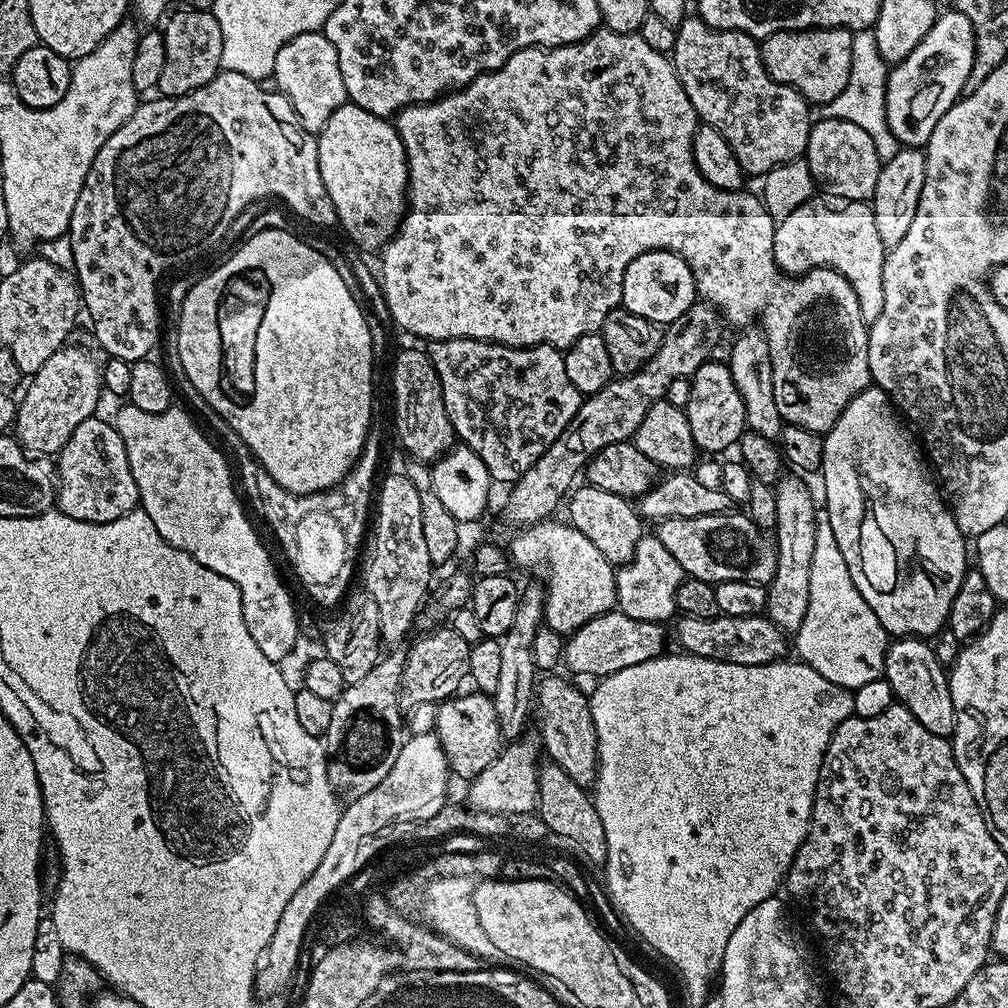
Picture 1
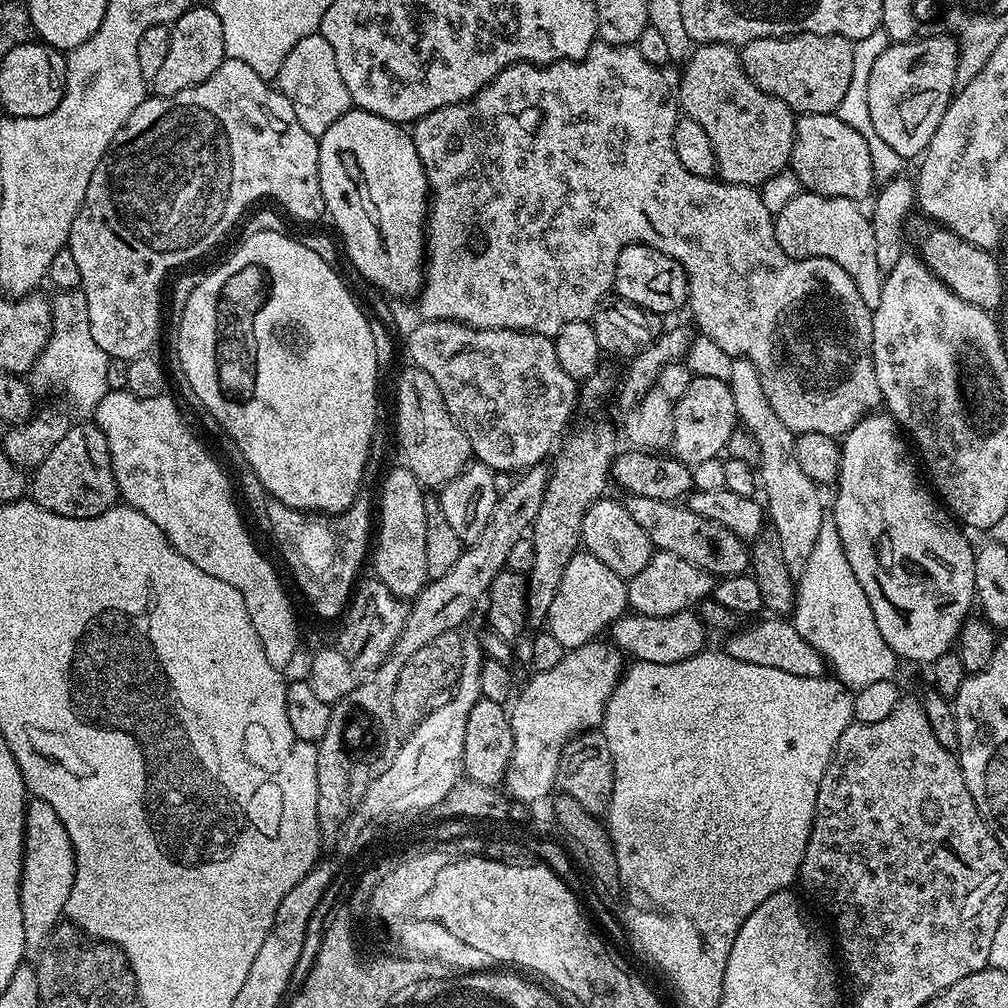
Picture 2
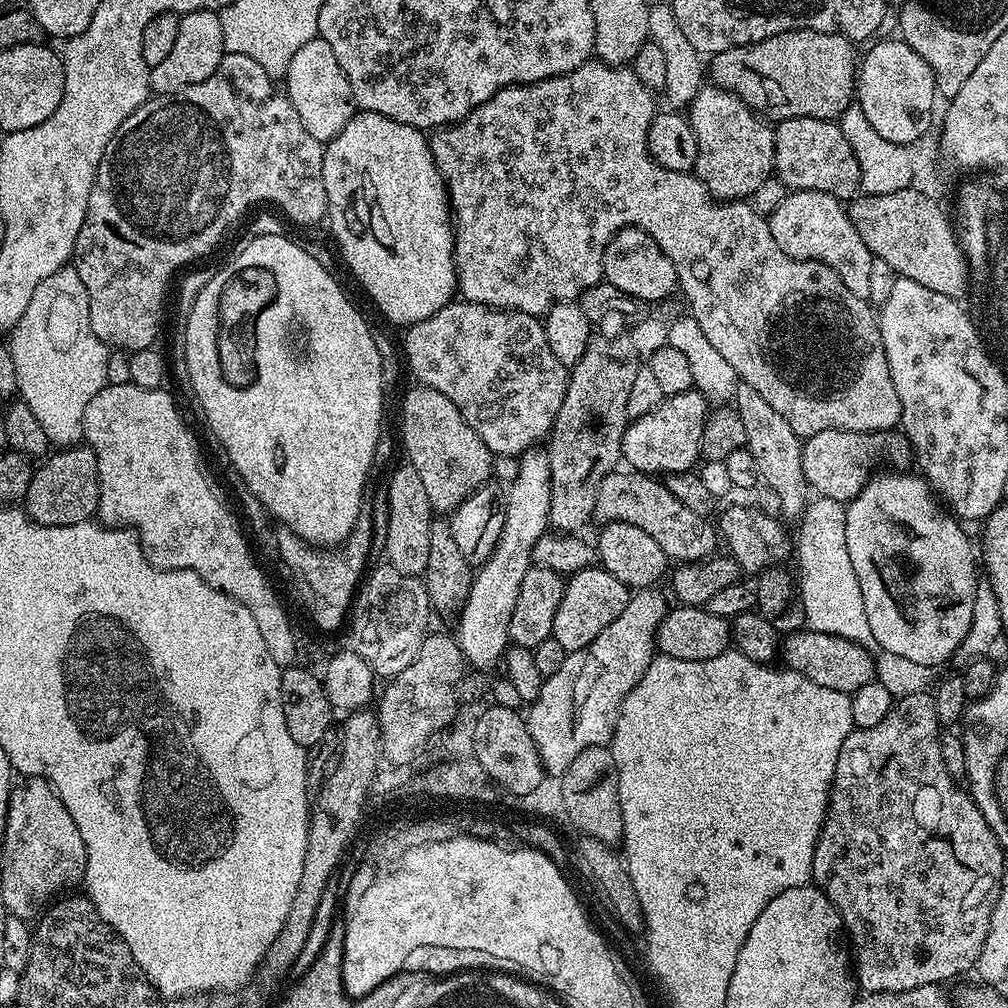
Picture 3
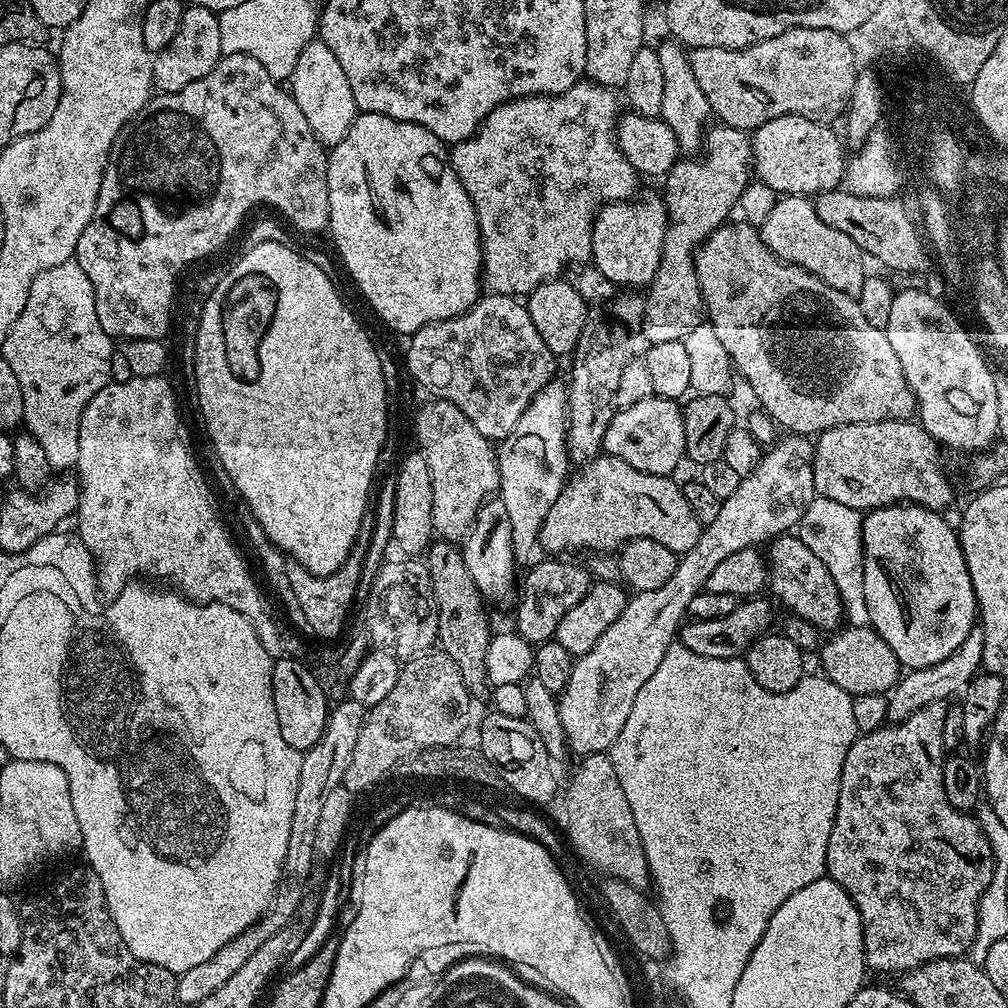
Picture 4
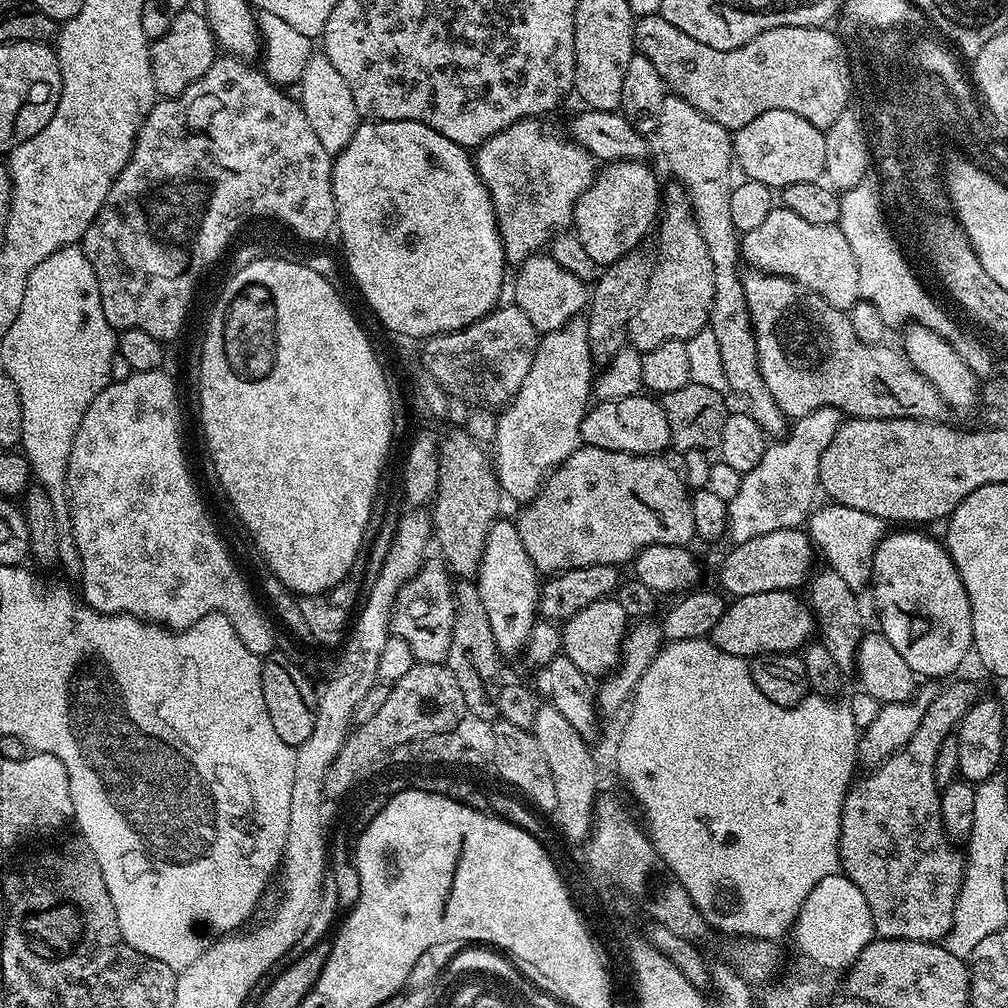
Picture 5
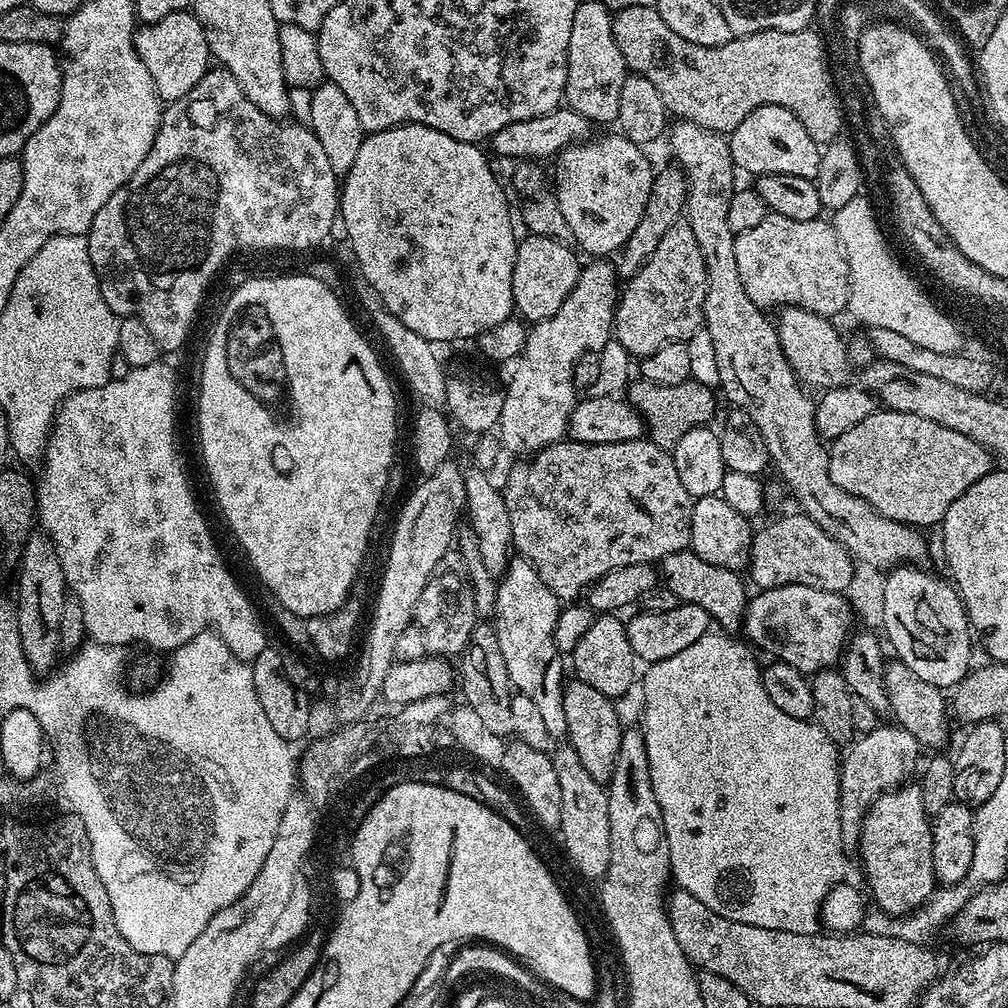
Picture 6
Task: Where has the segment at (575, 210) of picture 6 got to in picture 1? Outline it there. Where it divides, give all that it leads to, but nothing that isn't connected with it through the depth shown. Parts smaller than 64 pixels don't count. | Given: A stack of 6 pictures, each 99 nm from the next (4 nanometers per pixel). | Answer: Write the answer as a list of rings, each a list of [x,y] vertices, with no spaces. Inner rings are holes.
[[[657,250],[655,252],[640,252],[638,258],[626,266],[626,274],[622,282],[623,311],[634,314],[643,320],[649,320],[657,326],[673,324],[690,306],[697,303],[698,289],[695,275],[688,263],[679,252]]]

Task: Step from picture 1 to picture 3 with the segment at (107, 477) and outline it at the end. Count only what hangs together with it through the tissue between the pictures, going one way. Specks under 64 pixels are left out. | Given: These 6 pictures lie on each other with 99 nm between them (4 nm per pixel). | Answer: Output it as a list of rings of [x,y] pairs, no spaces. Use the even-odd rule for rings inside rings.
[[[73,446],[53,451],[35,469],[22,501],[30,519],[42,526],[70,526],[92,520],[100,507],[100,483],[96,456],[87,446]]]

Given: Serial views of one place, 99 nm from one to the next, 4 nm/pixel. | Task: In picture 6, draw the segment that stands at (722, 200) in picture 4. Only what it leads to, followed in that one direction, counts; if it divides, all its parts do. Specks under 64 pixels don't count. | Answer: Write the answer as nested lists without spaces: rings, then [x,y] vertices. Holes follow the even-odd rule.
[[[686,222],[670,226],[658,250],[623,285],[614,313],[614,339],[634,358],[654,354],[667,344],[679,344],[698,331],[704,323],[706,302],[706,262]]]

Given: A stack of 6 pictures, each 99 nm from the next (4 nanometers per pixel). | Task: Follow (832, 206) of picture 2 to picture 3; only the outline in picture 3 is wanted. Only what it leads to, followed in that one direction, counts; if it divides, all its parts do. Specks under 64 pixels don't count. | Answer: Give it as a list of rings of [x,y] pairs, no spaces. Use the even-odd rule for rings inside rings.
[[[789,191],[788,197],[767,217],[774,242],[787,256],[795,260],[817,260],[835,267],[838,278],[858,298],[868,300],[870,294],[870,262],[872,252],[862,242],[862,234],[854,230],[854,222],[848,217],[848,209],[841,201],[825,192]]]

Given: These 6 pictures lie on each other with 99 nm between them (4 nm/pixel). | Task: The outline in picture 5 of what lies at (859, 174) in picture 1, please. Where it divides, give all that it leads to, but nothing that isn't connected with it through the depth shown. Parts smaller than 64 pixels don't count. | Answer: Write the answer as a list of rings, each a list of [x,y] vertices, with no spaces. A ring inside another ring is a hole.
[[[766,110],[766,114],[758,114],[754,122],[746,122],[746,126],[735,129],[732,150],[739,171],[741,168],[747,179],[762,182],[773,190],[794,186],[794,182],[817,182],[824,176],[826,138],[823,131],[814,127],[810,122],[806,122],[806,118],[798,118],[798,114],[790,110]]]

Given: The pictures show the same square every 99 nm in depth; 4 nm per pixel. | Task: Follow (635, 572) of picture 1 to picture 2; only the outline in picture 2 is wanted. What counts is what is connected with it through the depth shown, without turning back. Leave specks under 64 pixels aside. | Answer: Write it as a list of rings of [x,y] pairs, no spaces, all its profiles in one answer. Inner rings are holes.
[[[659,550],[653,551],[650,562],[646,562],[638,574],[627,581],[628,606],[633,613],[642,616],[669,616],[695,609],[701,600],[712,595],[714,577],[712,573],[678,558],[678,554],[670,554]]]

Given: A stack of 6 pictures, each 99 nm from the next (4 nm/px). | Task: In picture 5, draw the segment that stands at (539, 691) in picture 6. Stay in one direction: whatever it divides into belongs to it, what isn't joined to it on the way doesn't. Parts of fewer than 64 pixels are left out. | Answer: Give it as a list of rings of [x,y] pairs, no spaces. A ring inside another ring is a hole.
[[[497,518],[490,526],[486,550],[482,550],[480,571],[476,573],[474,583],[482,598],[482,606],[486,606],[486,618],[490,621],[490,630],[494,630],[494,642],[508,657],[525,651],[528,637],[538,623],[542,580],[534,562],[530,562],[530,554],[526,554],[526,546],[522,546],[515,523],[504,519]]]

